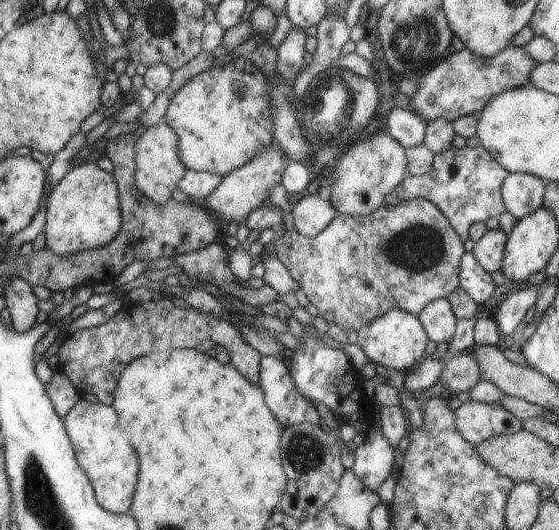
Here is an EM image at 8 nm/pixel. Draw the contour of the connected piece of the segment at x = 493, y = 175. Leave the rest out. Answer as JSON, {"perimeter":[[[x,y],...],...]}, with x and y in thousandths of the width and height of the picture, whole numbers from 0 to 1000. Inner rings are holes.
{"perimeter":[[[860,274],[823,281],[803,277],[775,291],[775,306],[766,325],[758,330],[726,328],[719,345],[705,358],[719,379],[746,372],[773,381],[805,419],[821,453],[830,457],[839,449],[839,432],[848,419],[889,411],[905,396],[898,377],[898,345],[907,328]]]}

